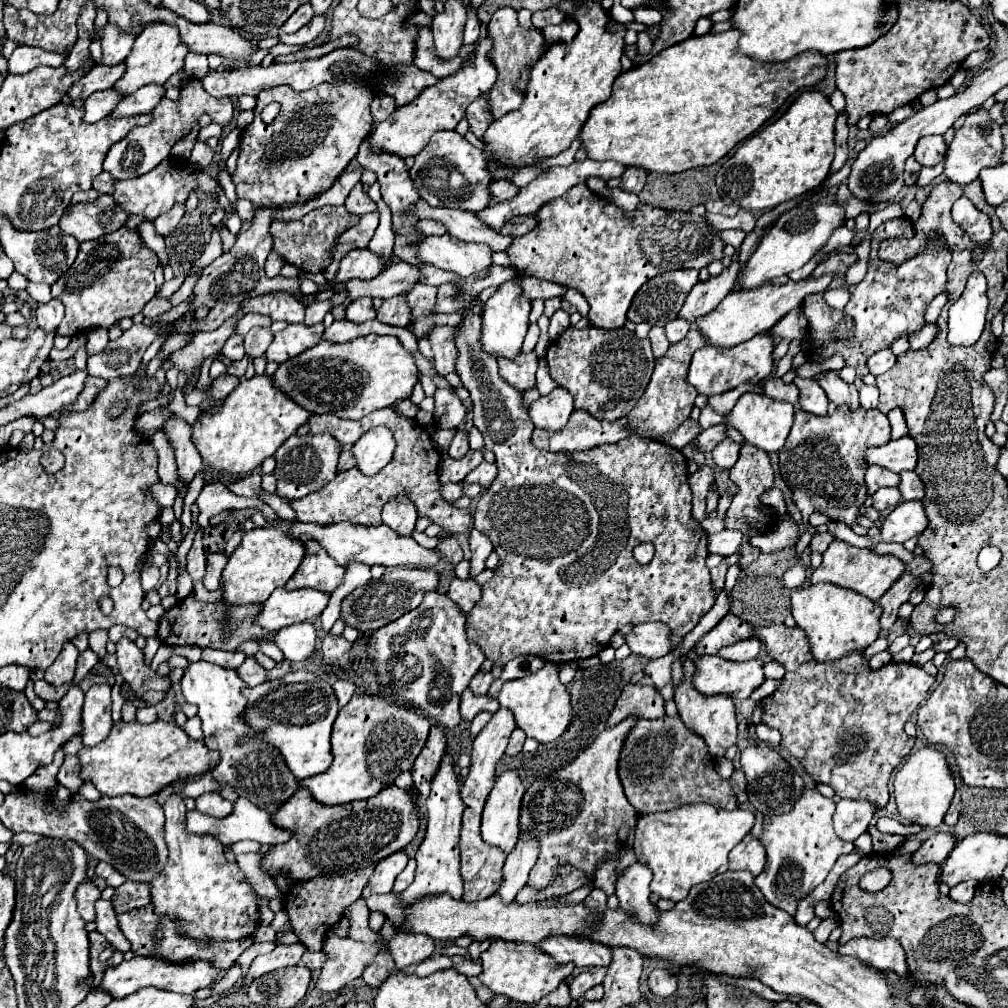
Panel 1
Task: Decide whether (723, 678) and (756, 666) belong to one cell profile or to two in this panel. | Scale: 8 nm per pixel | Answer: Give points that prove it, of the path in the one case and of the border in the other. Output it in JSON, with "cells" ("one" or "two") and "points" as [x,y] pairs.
{"cells":"one","points":[[724,679]]}

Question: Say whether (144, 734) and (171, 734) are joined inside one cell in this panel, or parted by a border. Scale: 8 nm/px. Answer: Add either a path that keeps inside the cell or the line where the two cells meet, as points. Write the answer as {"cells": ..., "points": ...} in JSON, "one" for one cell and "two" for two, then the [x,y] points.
{"cells":"one","points":[[157,734]]}

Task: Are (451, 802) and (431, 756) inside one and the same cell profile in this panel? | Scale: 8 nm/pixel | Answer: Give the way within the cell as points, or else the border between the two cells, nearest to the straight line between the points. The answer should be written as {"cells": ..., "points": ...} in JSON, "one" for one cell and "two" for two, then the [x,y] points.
{"cells":"two","points":[[423,802],[430,794],[433,776],[436,774],[445,752],[448,751]]}

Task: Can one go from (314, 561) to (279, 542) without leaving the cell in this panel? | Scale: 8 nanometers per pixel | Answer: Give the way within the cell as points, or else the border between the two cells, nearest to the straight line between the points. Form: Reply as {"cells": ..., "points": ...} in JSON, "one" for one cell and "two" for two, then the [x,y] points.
{"cells":"two","points":[[285,588],[286,583],[296,573],[300,563],[304,560],[306,554],[305,543]]}

